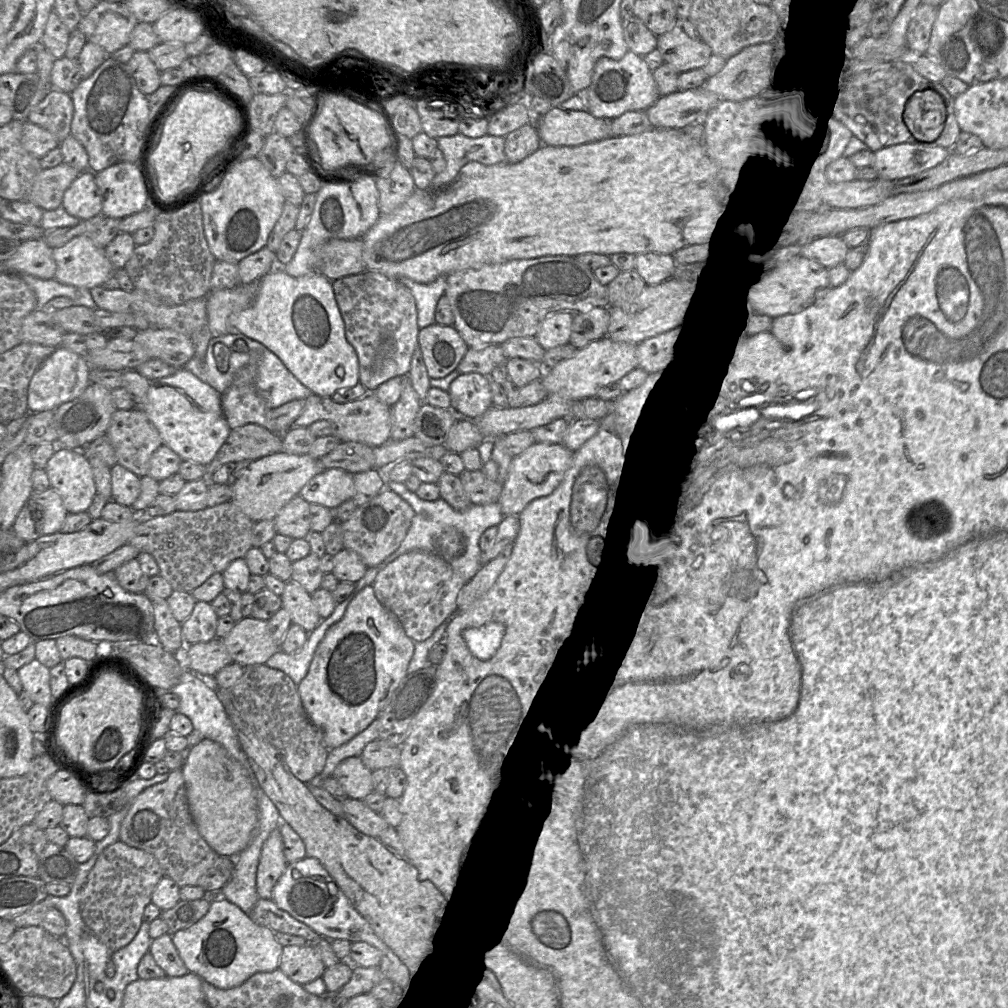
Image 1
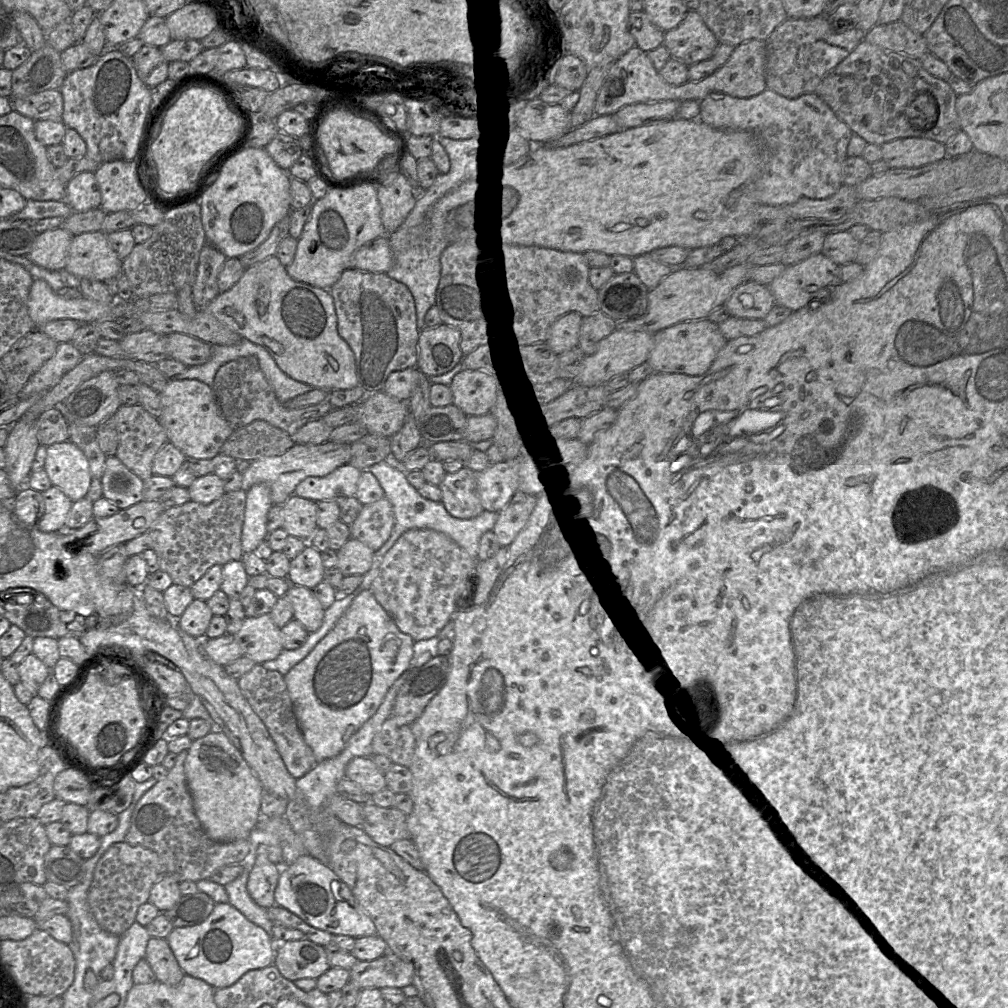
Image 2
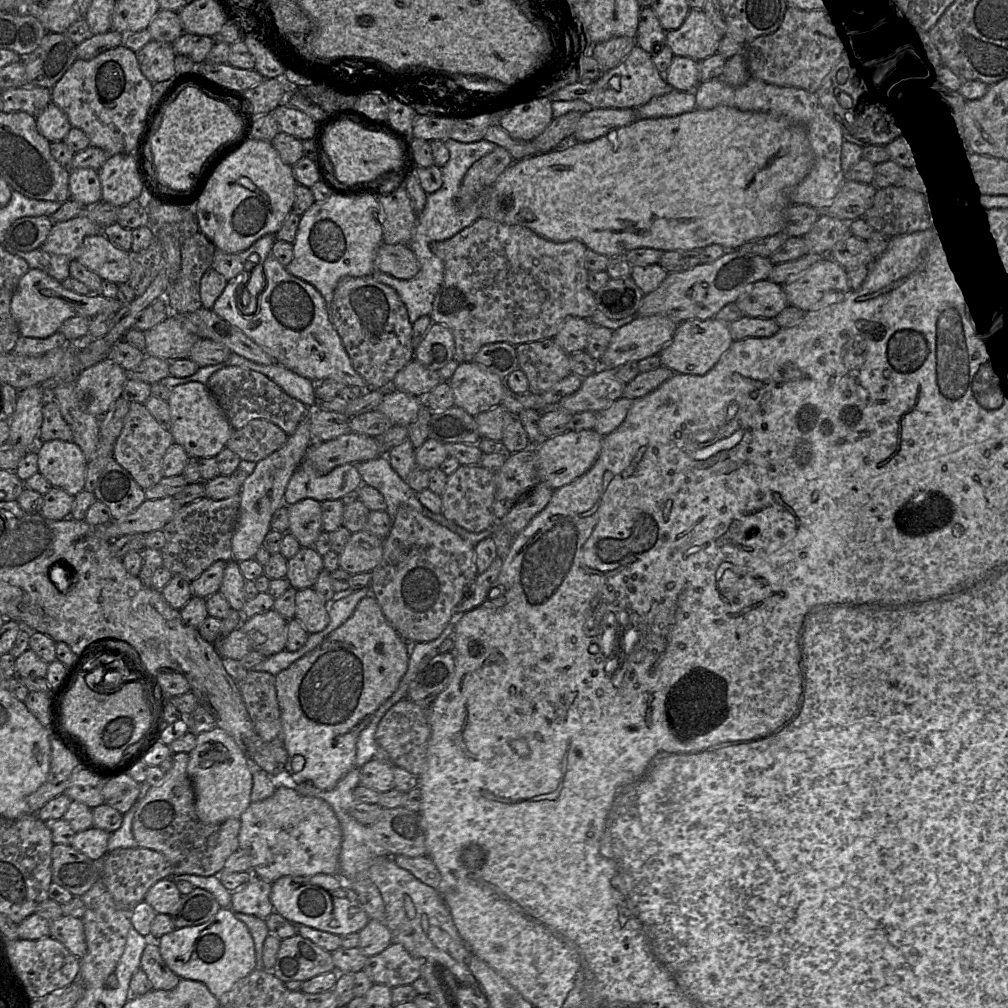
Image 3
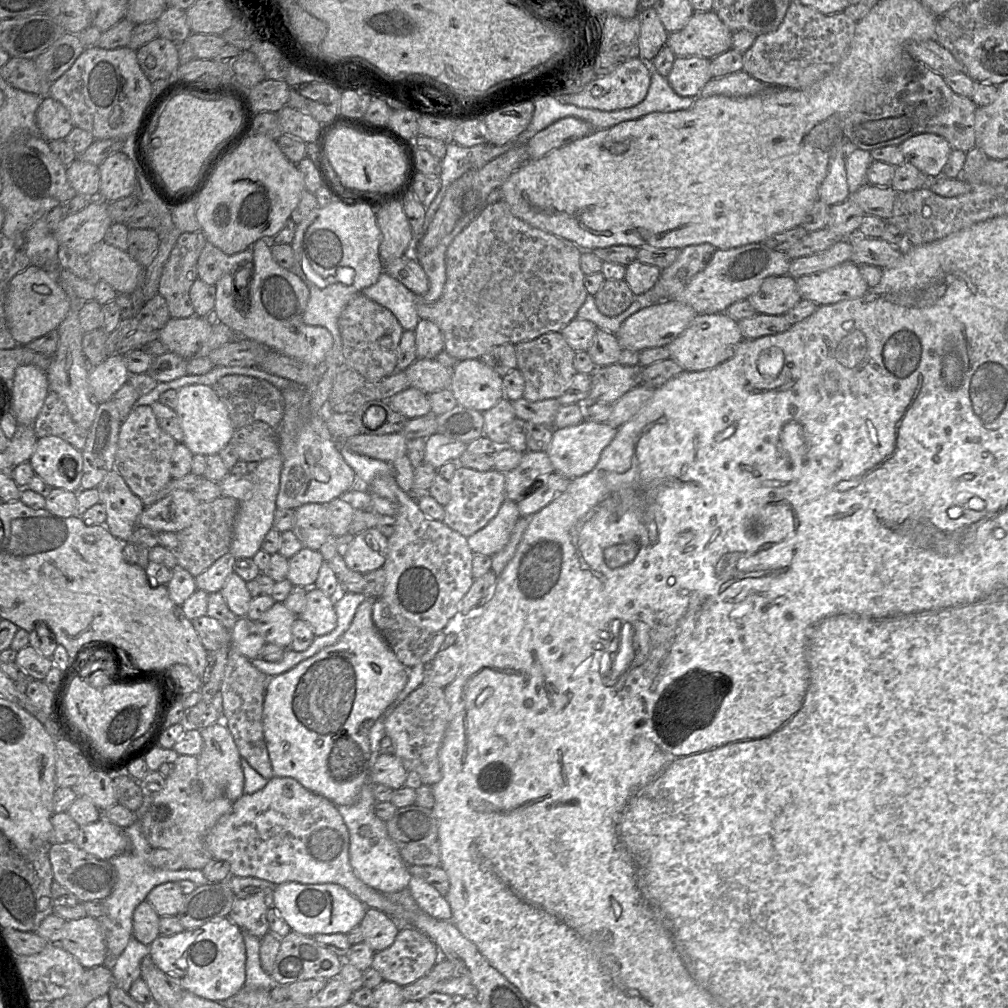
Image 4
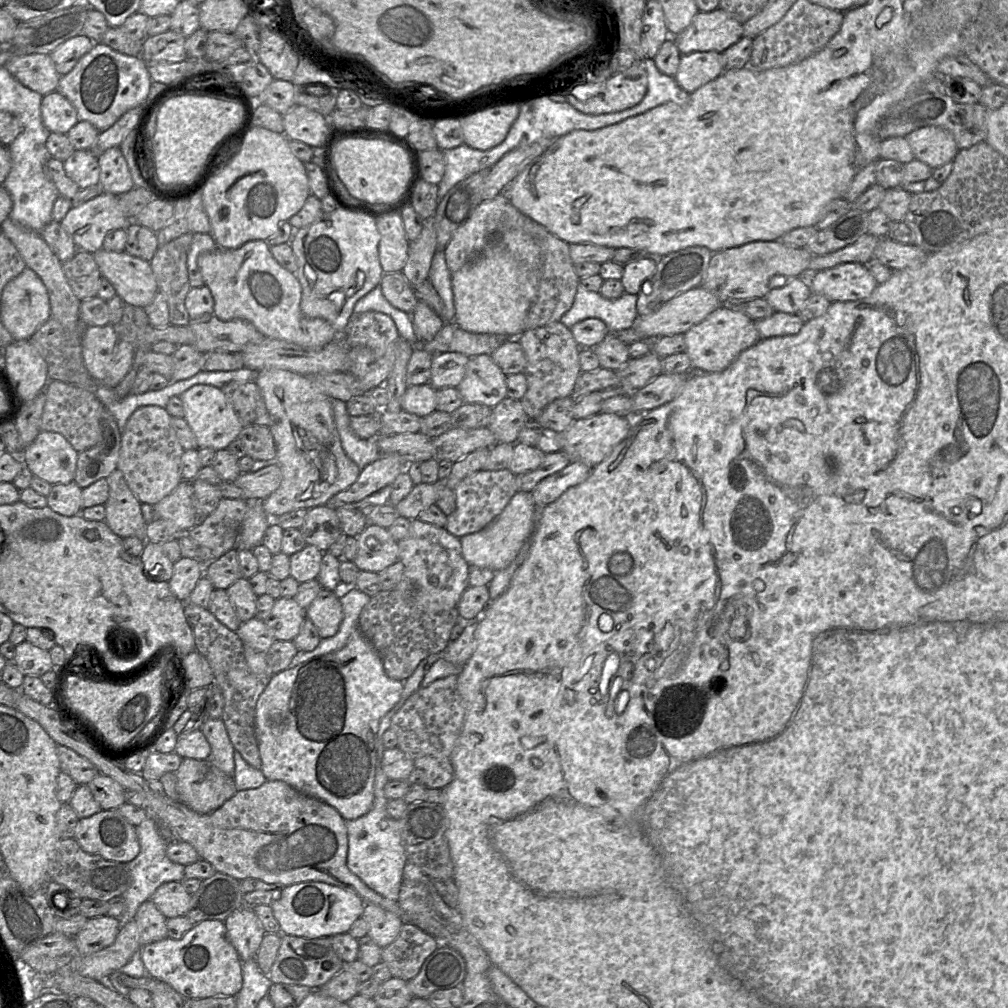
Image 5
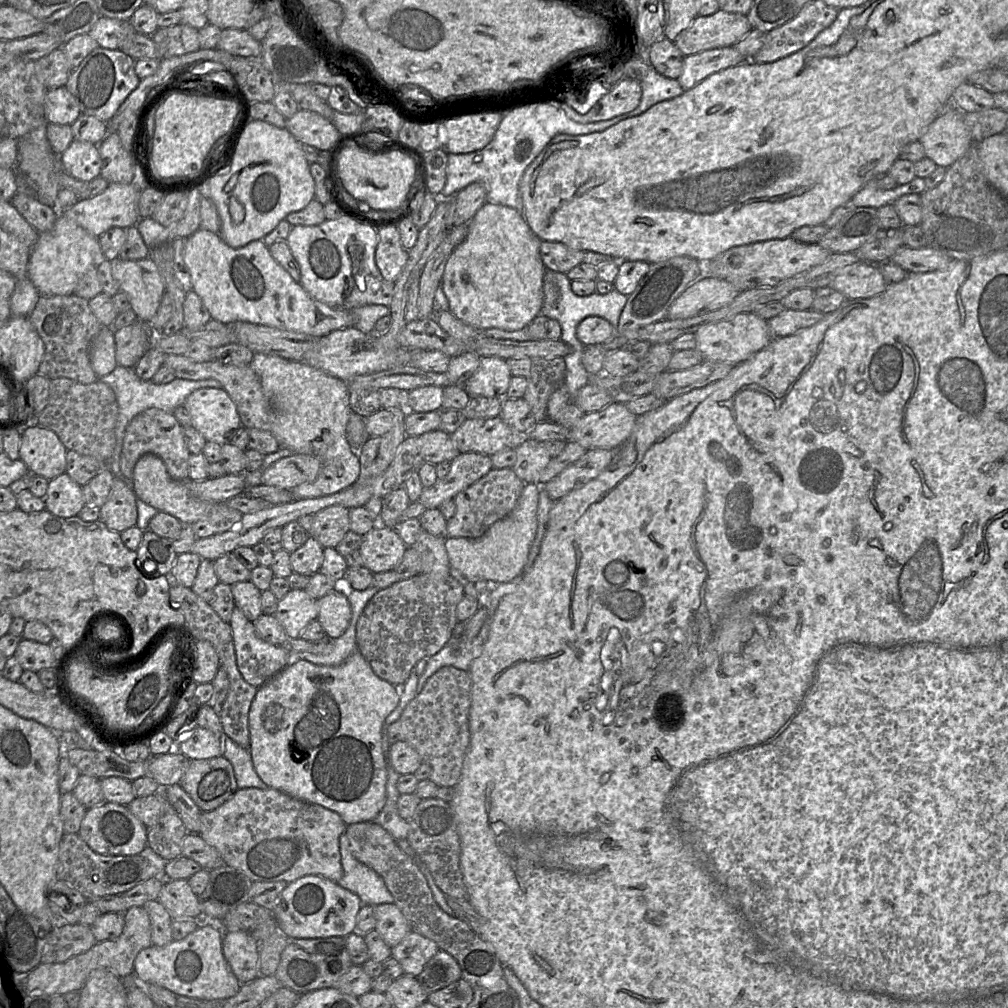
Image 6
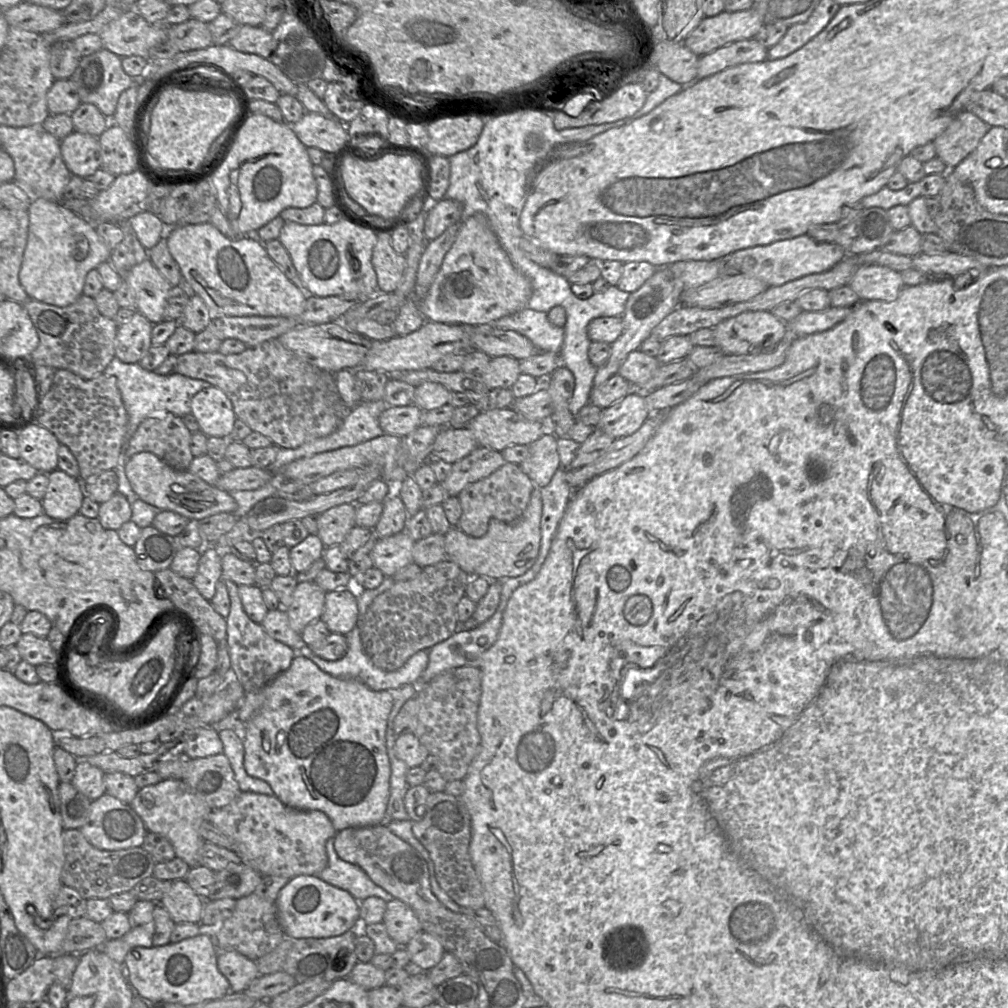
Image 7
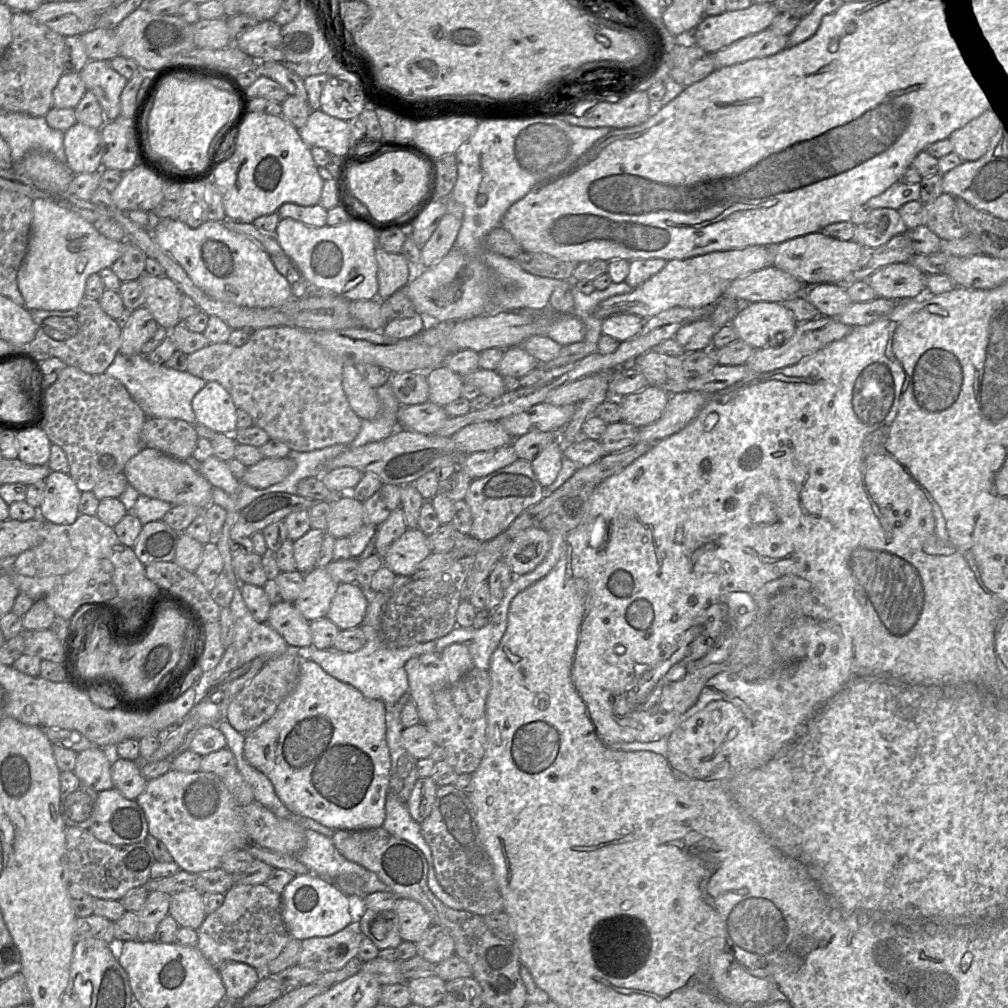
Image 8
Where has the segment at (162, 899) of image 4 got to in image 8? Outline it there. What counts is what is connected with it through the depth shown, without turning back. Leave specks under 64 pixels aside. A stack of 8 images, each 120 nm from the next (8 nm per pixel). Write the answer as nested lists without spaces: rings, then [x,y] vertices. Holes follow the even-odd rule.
[[[194,889],[173,894],[169,914],[180,927],[198,930],[207,916],[202,893]]]

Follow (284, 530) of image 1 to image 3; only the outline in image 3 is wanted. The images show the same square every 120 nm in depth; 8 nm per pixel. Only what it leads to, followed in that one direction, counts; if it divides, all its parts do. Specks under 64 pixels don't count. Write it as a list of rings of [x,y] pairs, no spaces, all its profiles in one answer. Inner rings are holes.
[[[311,498],[287,506],[289,530],[301,547],[313,547],[322,528],[321,502]]]

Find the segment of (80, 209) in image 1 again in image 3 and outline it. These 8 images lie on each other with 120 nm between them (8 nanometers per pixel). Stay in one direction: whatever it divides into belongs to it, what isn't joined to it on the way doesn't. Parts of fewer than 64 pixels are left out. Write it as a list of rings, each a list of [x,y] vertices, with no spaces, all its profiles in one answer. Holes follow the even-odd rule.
[[[92,168],[70,169],[70,198],[84,207],[91,207],[102,201],[102,187],[98,171]]]

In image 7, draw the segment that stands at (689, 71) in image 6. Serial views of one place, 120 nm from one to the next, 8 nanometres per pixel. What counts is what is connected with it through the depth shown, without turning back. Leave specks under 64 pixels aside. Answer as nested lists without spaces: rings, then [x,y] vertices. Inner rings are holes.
[[[755,38],[735,41],[708,54],[699,56],[696,80],[703,79],[728,67],[763,61],[768,48]]]

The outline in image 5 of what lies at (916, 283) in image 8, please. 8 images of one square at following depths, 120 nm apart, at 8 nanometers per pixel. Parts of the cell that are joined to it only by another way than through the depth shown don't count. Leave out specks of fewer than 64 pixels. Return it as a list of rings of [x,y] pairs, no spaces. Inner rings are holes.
[[[856,262],[841,263],[798,277],[806,277],[812,293],[825,296],[831,303],[864,299],[878,285],[868,266]]]

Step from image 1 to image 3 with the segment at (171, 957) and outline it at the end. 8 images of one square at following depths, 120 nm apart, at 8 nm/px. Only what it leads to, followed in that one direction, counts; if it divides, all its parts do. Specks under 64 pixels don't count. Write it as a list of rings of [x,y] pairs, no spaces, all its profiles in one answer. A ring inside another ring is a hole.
[[[151,940],[145,947],[140,968],[146,973],[155,990],[170,991],[176,988],[181,980],[164,962],[157,940]]]

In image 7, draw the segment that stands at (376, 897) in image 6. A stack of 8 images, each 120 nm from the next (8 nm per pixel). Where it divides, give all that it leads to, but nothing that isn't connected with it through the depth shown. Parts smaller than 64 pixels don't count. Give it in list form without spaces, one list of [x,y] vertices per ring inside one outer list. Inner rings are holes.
[[[331,837],[327,840],[326,852],[328,858],[326,868],[319,875],[311,876],[319,876],[320,879],[329,883],[330,885],[347,891],[357,901],[362,901],[370,896],[376,896],[388,903],[394,898],[390,893],[382,889],[380,886],[376,885],[359,866],[346,862],[338,856],[334,848],[334,837]]]

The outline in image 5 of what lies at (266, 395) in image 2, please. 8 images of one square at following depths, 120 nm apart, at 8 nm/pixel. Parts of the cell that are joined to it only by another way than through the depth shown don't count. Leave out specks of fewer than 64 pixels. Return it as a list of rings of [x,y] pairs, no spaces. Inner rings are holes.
[[[231,381],[220,389],[233,407],[243,427],[249,425],[270,427],[272,425],[272,417],[255,382]]]

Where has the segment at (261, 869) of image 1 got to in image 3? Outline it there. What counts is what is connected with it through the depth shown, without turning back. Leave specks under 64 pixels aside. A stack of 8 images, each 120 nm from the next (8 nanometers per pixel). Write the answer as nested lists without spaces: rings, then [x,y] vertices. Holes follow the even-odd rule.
[[[254,877],[246,886],[232,892],[230,908],[236,913],[253,915],[266,920],[272,914],[272,884]]]

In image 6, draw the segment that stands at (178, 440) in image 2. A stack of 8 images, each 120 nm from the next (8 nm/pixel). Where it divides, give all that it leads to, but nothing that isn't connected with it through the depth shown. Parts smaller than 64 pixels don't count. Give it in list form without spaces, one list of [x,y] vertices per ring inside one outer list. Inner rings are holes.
[[[204,387],[193,391],[184,403],[192,427],[207,441],[229,443],[235,430],[242,426],[237,408],[222,388]]]

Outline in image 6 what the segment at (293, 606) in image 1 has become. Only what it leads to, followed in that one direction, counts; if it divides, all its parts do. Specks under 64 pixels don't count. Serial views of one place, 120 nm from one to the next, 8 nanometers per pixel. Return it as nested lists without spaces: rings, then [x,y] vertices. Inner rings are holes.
[[[342,585],[317,599],[317,602],[317,620],[322,625],[326,637],[330,639],[340,637],[346,631],[352,618],[348,590]]]

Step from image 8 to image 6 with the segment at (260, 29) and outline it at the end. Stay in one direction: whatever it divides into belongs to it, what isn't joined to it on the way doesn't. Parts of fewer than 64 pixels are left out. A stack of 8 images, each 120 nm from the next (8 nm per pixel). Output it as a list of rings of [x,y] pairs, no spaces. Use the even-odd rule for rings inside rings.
[[[223,29],[218,46],[215,49],[224,50],[232,55],[238,55],[250,60],[259,60],[262,54],[262,44],[247,30]]]

